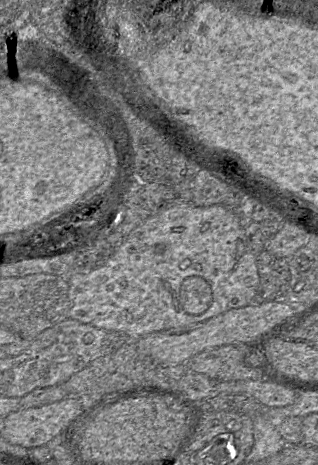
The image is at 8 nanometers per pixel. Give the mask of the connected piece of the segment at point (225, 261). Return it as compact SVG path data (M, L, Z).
M193 203L166 204L159 212L148 217L143 223L136 227L104 264L94 268L88 273L64 276L67 278L69 284L69 299L71 301L69 318L103 329L107 332L117 331L125 333L130 340L138 340L154 332L206 321L227 310L247 306L255 301L255 295L259 286L257 254L258 253L251 249L246 239L244 228L240 225L233 209L229 209L223 204L214 204L211 206L196 206Z

